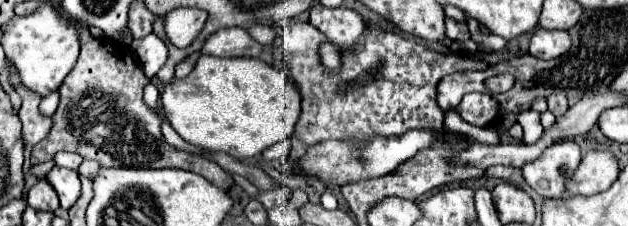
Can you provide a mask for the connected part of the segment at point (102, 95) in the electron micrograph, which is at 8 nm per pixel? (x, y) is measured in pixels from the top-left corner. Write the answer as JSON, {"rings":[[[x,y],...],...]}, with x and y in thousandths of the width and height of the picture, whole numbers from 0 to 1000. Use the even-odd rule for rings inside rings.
{"rings":[[[139,124],[129,133],[129,239],[119,301],[100,354],[97,451],[84,504],[84,566],[75,611],[53,646],[49,726],[78,717],[88,673],[123,673],[167,743],[291,743],[326,779],[352,832],[368,832],[371,796],[342,717],[275,655],[253,584],[260,522],[228,442],[234,336],[212,221],[193,186],[148,168]]]}

